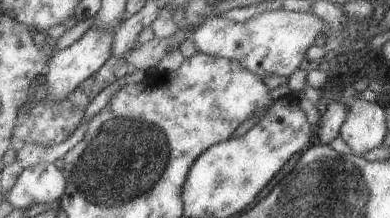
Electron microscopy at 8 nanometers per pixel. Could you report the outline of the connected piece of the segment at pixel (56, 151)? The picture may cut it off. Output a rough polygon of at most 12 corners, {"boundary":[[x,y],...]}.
{"boundary":[[90,120],[80,122],[65,141],[52,146],[31,142],[16,151],[23,168],[54,164],[83,139]]}

